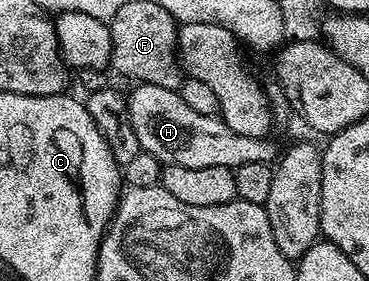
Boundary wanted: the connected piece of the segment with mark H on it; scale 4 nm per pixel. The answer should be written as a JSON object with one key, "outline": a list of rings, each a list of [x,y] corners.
{"outline":[[[139,83],[126,96],[127,113],[126,122],[131,124],[135,140],[139,142],[139,150],[145,153],[153,153],[159,162],[166,165],[185,165],[185,169],[213,169],[214,167],[236,168],[241,165],[250,165],[252,161],[258,163],[274,164],[277,159],[277,150],[275,151],[274,138],[268,137],[245,137],[241,133],[233,133],[229,125],[219,115],[206,115],[197,113],[197,109],[189,109],[185,105],[182,94],[176,89],[165,89],[161,85],[149,85],[148,83]]]}

